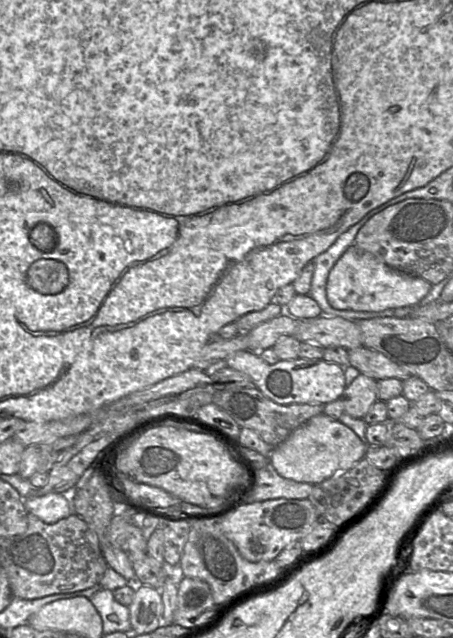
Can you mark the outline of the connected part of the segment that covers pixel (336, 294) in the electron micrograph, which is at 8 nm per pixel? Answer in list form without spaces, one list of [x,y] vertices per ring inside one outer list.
[[[352,245],[331,269],[327,284],[327,300],[337,310],[379,312],[418,304],[432,285],[421,277],[390,268],[372,254]]]

